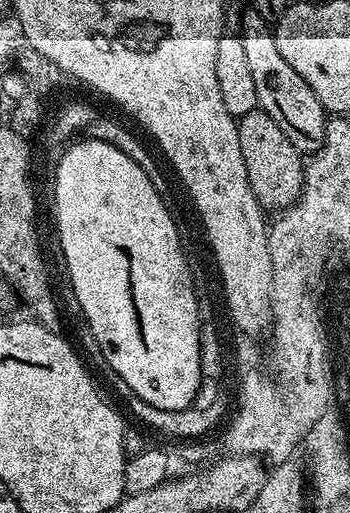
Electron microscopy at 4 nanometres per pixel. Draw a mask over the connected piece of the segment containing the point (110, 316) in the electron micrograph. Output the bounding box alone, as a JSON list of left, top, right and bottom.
[51,139,201,411]

